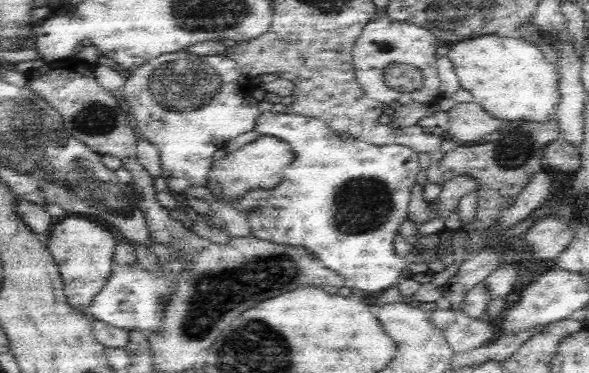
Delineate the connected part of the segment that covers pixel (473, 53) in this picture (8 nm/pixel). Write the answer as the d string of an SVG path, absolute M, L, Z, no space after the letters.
M479 35L474 39L458 41L449 46L448 59L454 66L454 72L460 80L460 88L470 92L473 102L480 105L486 114L502 121L505 127L519 123L546 123L556 117L560 103L559 73L556 66L548 63L536 44L514 37L500 35Z

